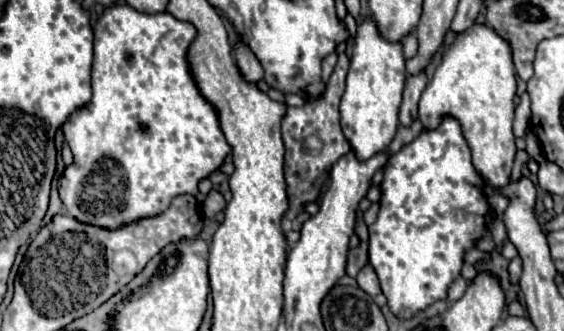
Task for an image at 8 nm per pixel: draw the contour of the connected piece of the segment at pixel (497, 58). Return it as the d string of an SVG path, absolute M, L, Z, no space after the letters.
M477 23L453 41L419 101L419 121L425 129L437 129L445 117L459 121L473 155L473 167L481 179L495 189L503 189L511 183L511 167L517 151L513 135L515 89L511 47L491 27Z

